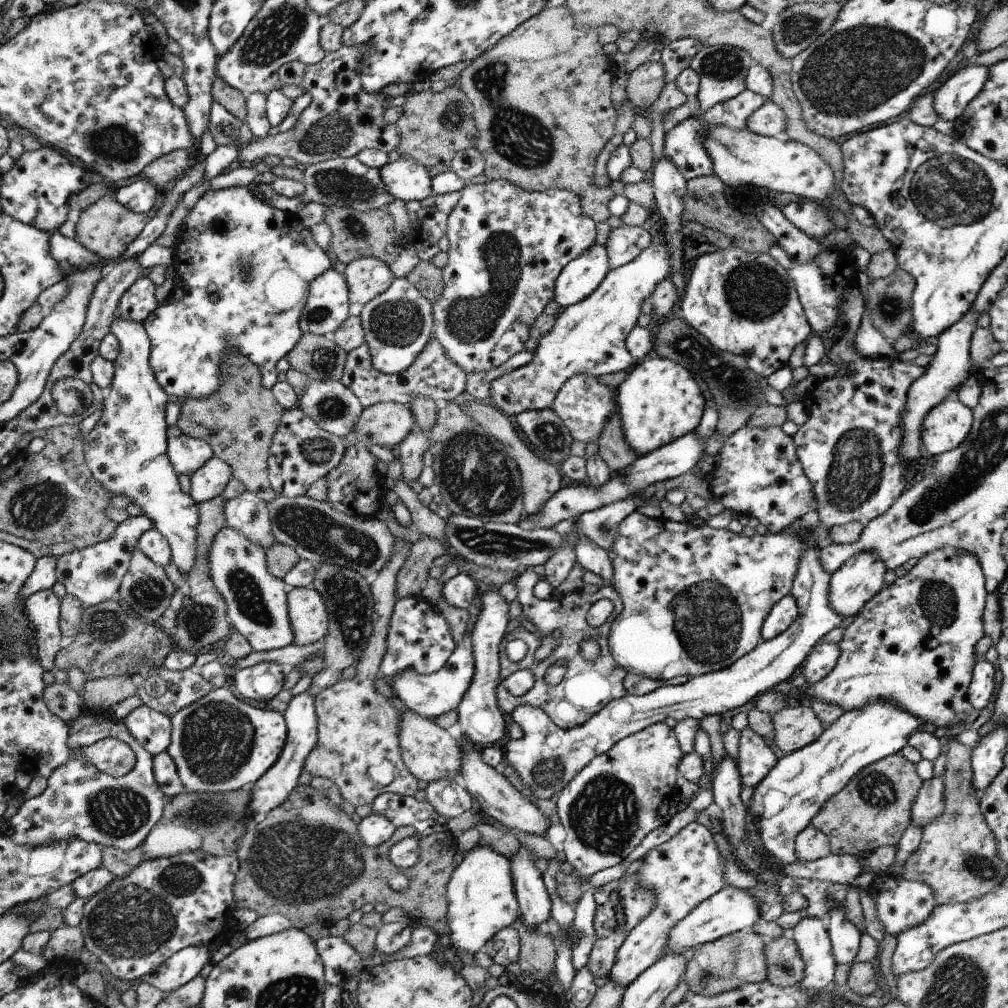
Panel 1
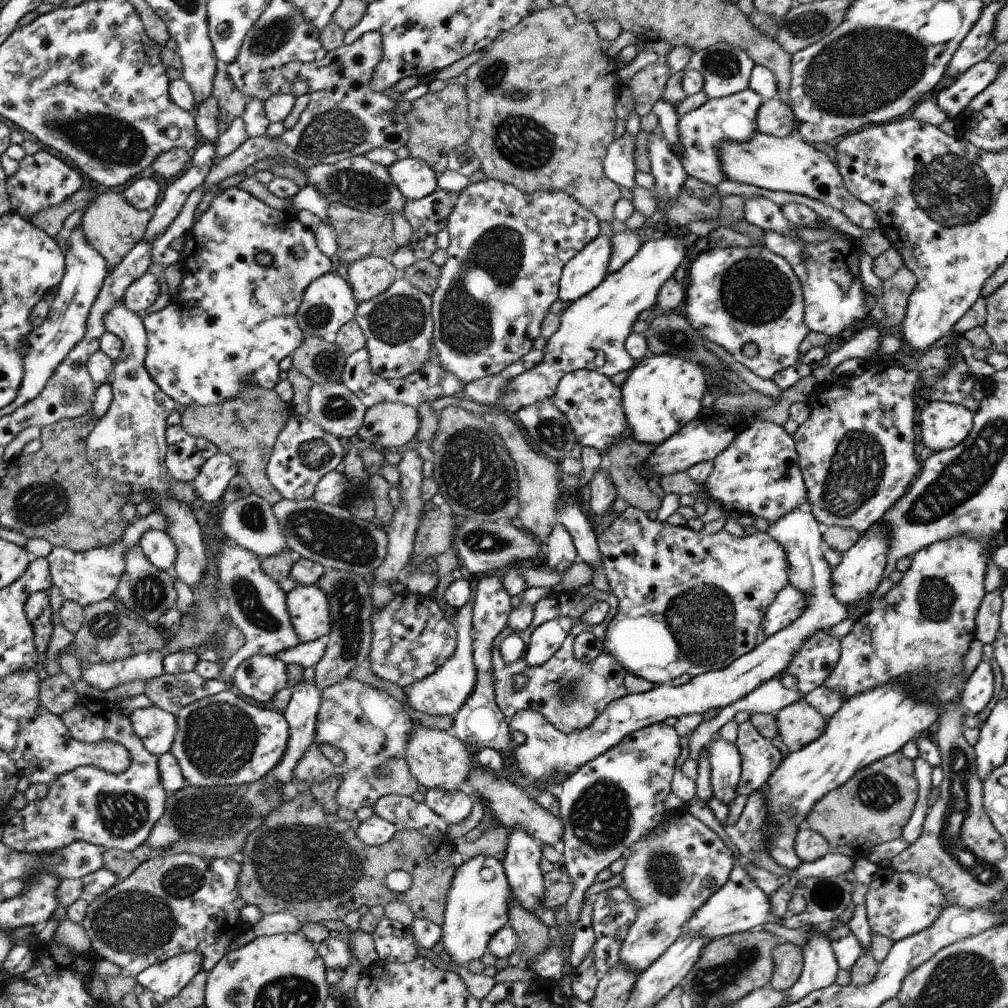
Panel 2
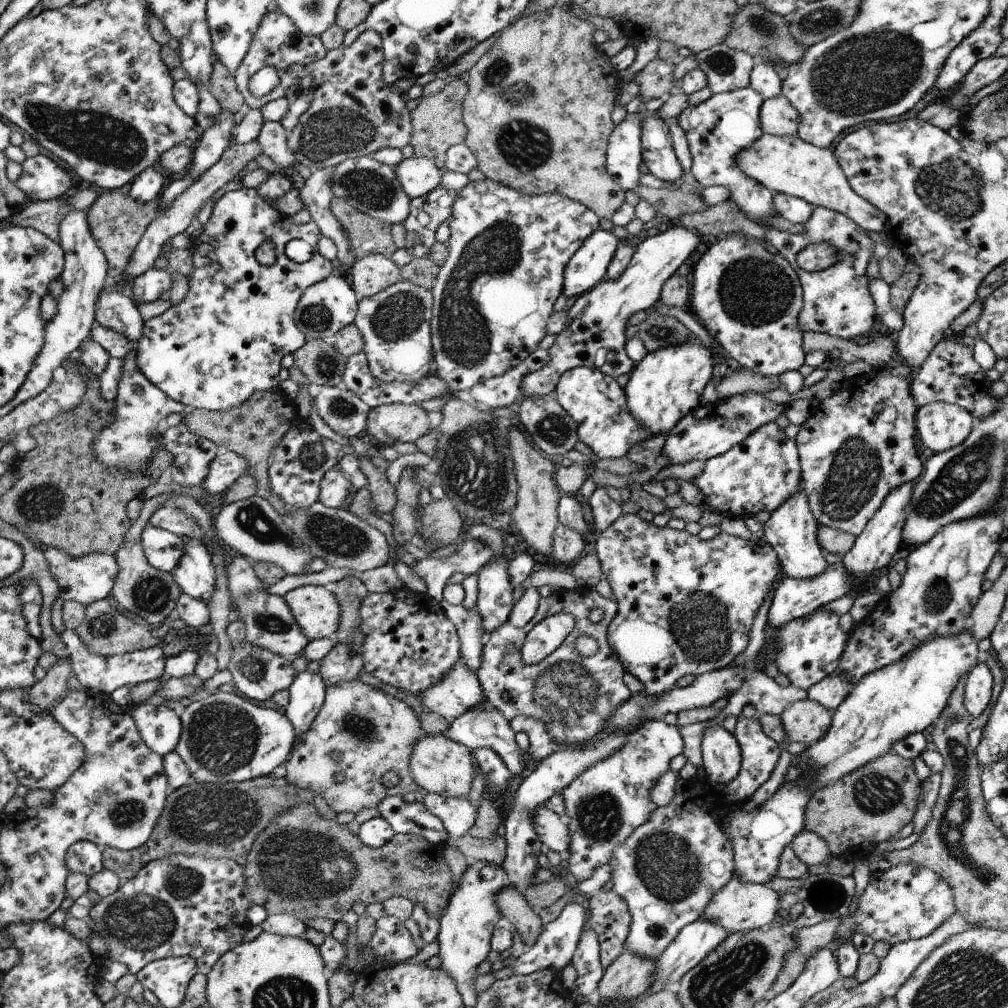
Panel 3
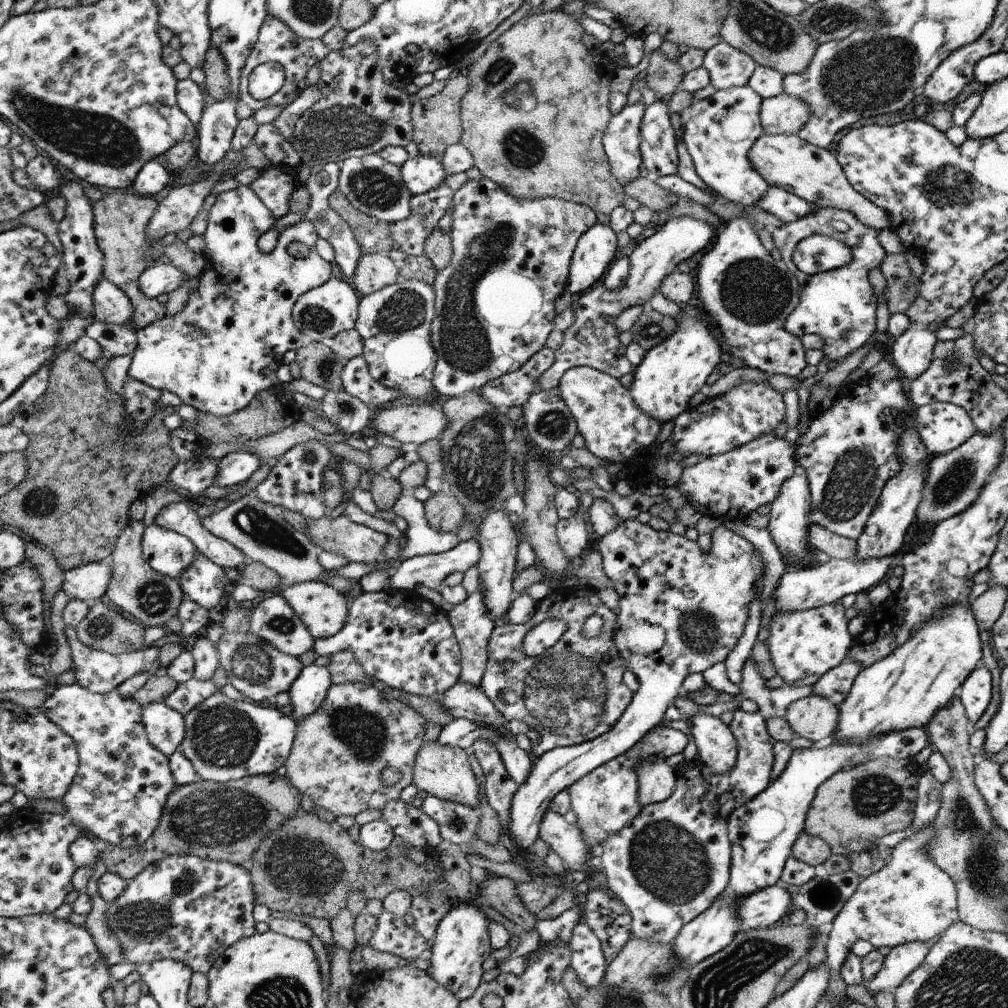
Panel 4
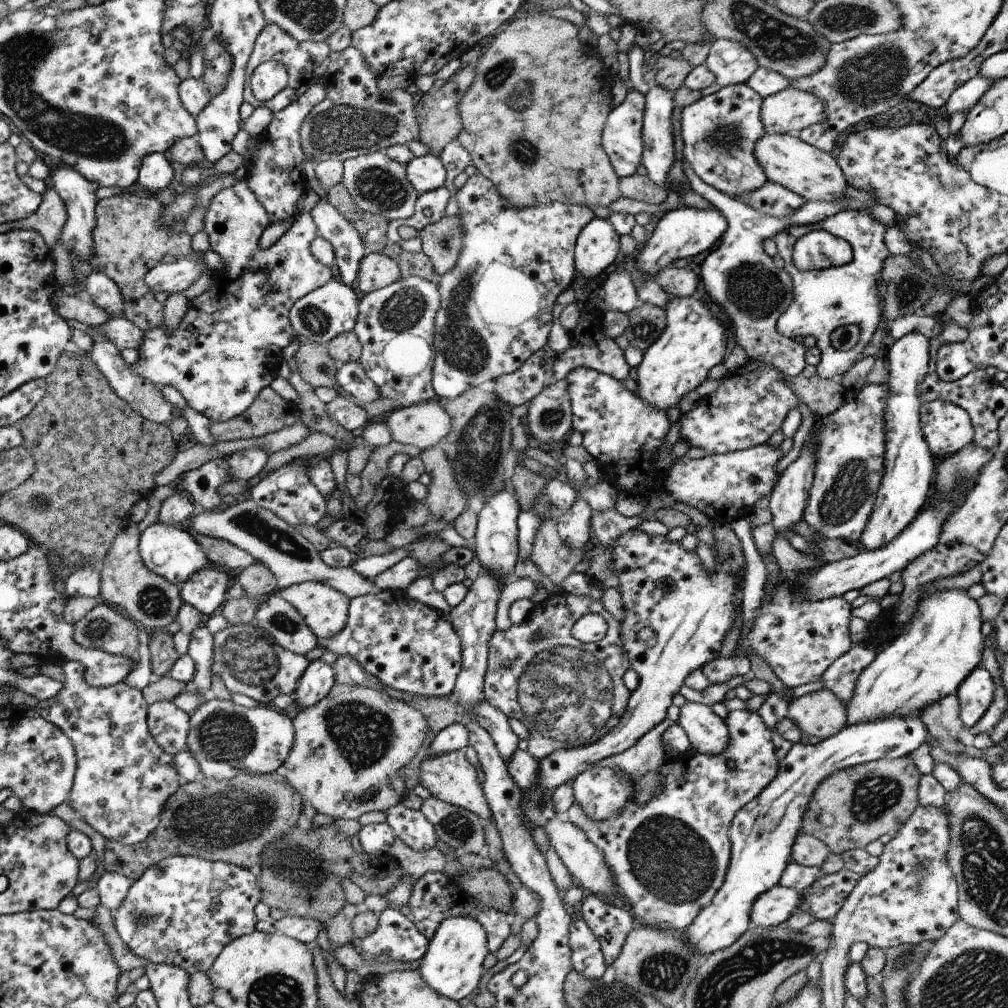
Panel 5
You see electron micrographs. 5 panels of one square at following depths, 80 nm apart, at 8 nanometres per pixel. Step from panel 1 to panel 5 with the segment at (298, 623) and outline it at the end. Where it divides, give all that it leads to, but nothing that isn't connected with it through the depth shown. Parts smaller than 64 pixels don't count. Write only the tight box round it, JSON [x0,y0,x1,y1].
[277,581,351,641]

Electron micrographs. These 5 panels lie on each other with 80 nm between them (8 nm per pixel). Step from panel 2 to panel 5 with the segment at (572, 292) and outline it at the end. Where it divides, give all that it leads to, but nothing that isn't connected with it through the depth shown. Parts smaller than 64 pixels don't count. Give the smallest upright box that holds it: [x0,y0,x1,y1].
[575,217,620,280]

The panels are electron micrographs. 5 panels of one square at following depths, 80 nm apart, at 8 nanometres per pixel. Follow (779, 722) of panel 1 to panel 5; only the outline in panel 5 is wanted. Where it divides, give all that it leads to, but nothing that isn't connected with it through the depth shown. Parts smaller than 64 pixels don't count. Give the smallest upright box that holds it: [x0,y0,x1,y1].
[787,688,847,739]

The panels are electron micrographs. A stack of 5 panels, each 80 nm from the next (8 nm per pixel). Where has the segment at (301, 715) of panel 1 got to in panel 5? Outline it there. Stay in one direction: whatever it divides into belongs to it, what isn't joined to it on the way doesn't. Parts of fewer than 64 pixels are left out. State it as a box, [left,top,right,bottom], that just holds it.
[293,659,335,709]

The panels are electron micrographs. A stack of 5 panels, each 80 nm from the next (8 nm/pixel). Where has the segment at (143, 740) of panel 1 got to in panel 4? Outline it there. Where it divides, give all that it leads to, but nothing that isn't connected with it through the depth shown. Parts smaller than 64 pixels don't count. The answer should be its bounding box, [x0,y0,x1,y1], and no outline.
[142,701,187,757]

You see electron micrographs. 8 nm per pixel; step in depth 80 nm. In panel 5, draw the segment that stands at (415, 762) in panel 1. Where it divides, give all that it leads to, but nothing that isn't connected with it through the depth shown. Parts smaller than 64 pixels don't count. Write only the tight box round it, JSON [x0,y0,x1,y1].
[418,749,492,823]

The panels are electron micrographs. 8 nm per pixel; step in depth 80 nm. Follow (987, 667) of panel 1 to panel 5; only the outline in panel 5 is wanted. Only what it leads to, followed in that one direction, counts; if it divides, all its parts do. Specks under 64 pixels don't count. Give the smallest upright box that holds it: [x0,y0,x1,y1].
[957,666,995,728]

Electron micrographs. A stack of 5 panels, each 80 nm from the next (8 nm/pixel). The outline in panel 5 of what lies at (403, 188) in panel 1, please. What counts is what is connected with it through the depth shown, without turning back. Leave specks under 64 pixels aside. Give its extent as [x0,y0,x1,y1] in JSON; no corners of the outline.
[405,153,446,194]

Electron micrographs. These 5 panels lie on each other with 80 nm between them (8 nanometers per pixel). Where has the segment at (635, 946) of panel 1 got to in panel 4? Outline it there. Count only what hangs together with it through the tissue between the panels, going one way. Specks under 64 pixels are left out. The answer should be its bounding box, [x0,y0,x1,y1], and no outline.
[597,708,775,945]

